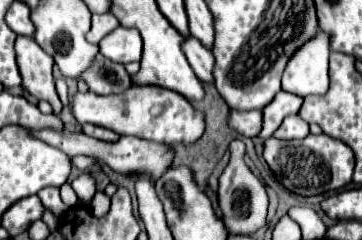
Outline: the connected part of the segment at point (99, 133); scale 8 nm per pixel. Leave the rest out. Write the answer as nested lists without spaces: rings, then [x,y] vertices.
[[[83,124],[83,132],[87,136],[93,136],[97,140],[107,140],[107,142],[115,142],[119,138],[119,134],[115,134],[113,130],[101,128],[101,126],[93,126],[93,124]]]

